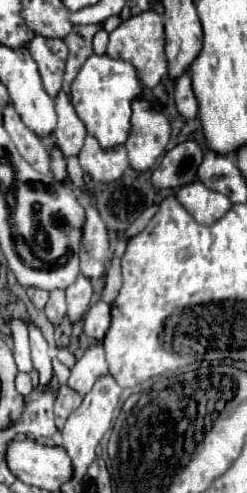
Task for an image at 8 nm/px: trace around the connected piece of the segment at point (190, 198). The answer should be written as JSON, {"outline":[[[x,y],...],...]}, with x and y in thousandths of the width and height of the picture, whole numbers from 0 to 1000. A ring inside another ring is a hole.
{"outline":[[[806,365],[773,369],[757,377],[733,377],[709,394],[741,422],[806,450],[806,454],[854,454],[903,442],[919,426],[935,426],[935,406],[911,394],[862,389],[830,381]]]}

